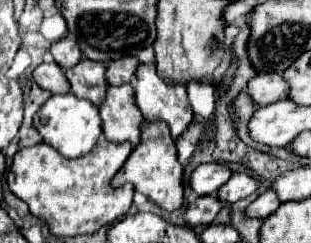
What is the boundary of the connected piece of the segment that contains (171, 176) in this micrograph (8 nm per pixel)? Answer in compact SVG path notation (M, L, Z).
M143 123L141 143L111 181L115 187L125 183L131 183L135 191L147 195L165 211L177 211L183 205L183 165L177 161L177 147L165 123Z

